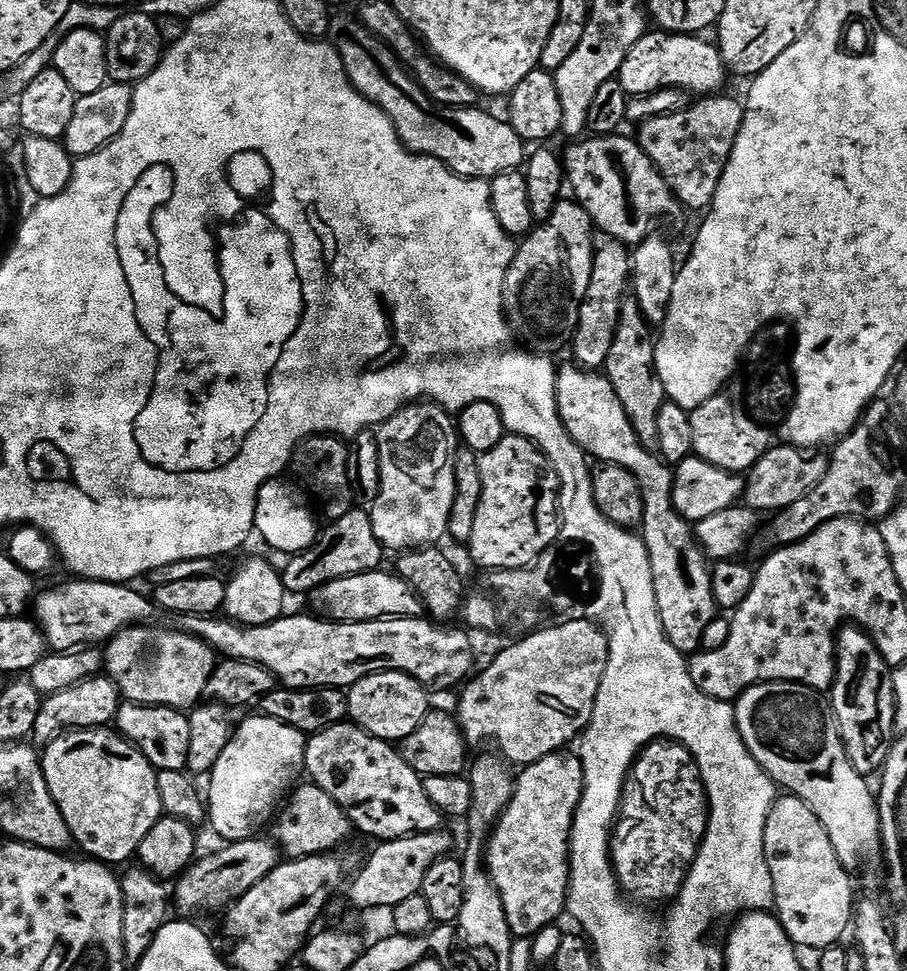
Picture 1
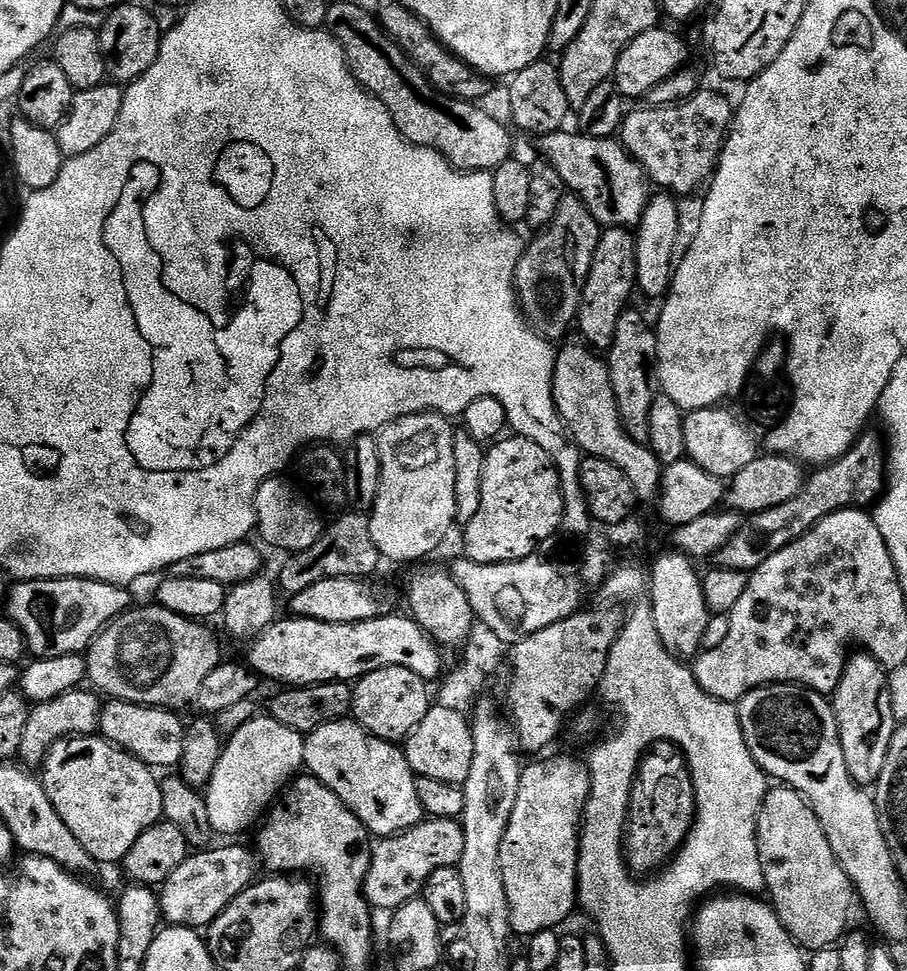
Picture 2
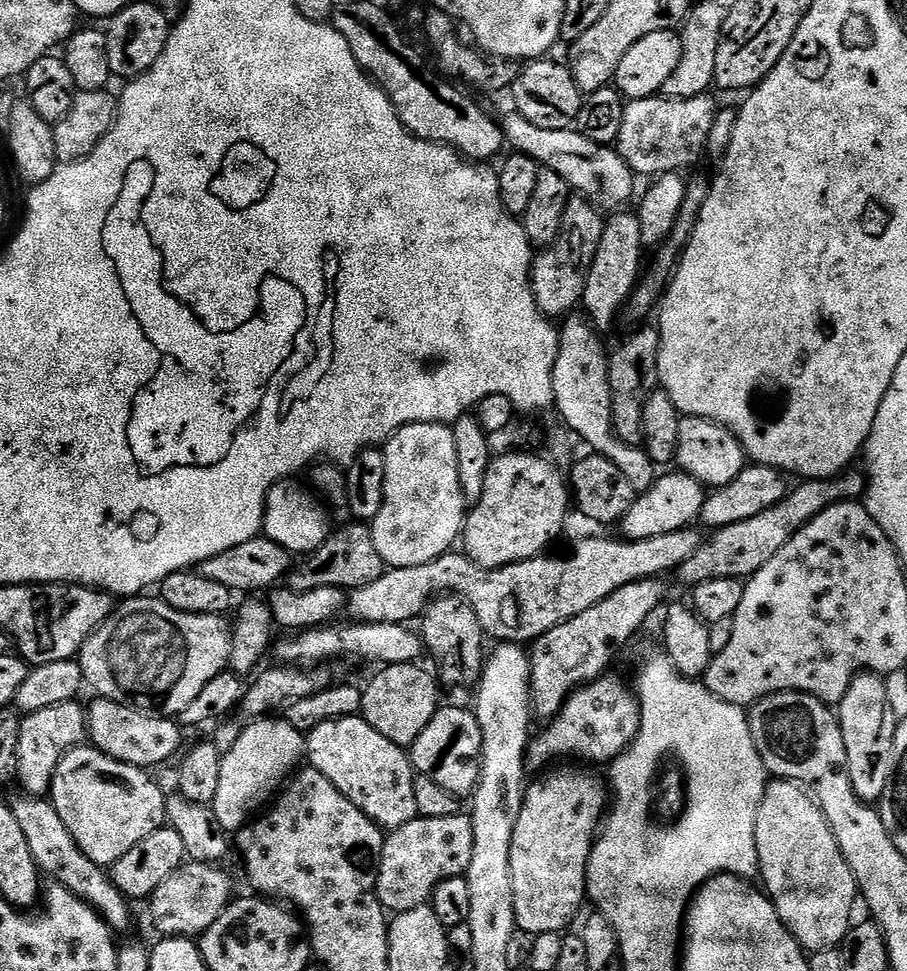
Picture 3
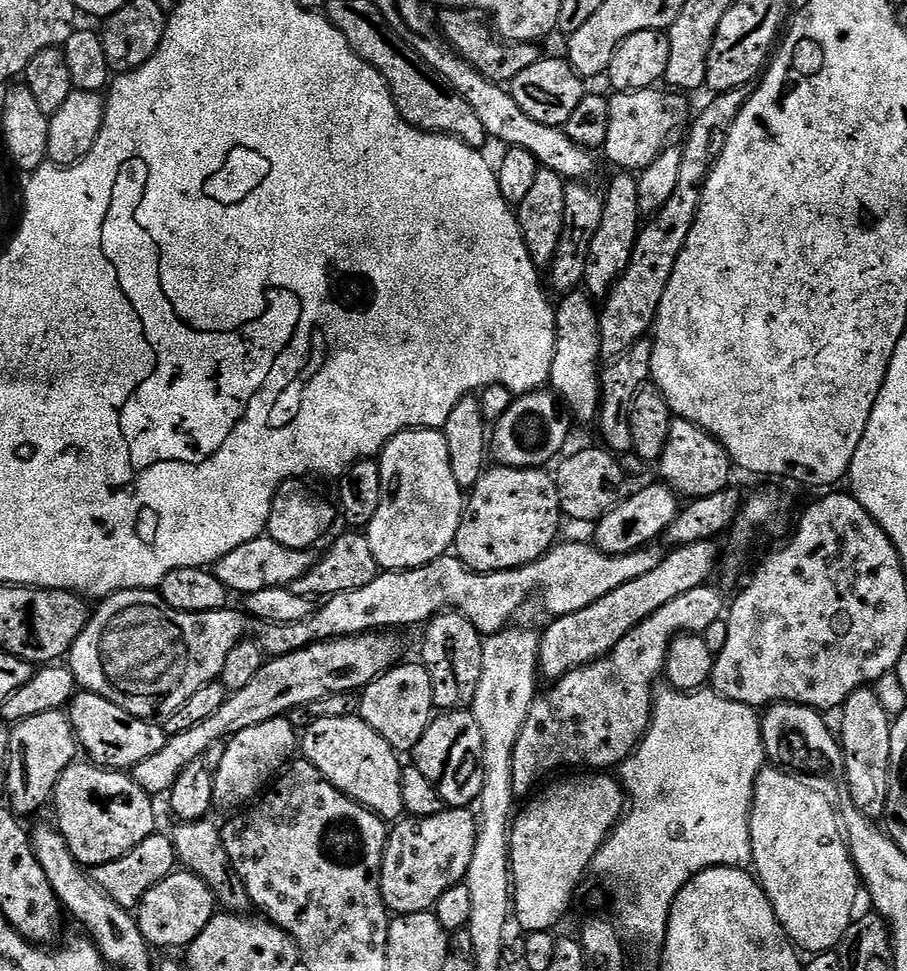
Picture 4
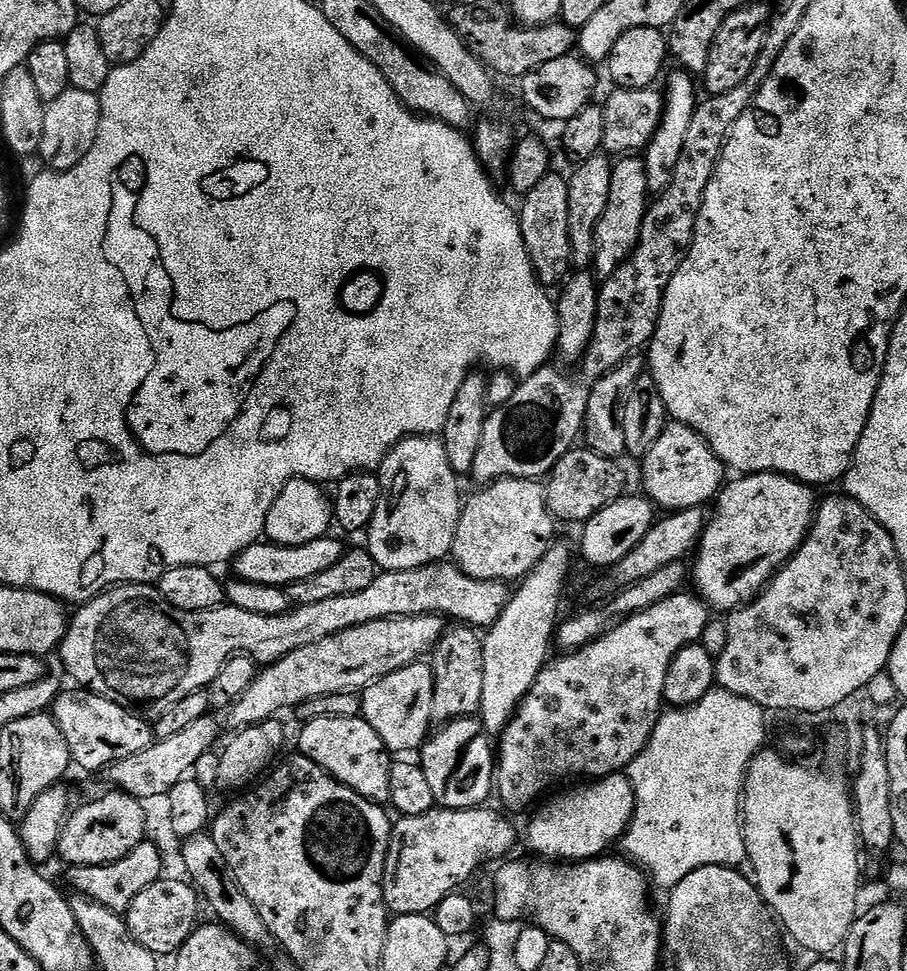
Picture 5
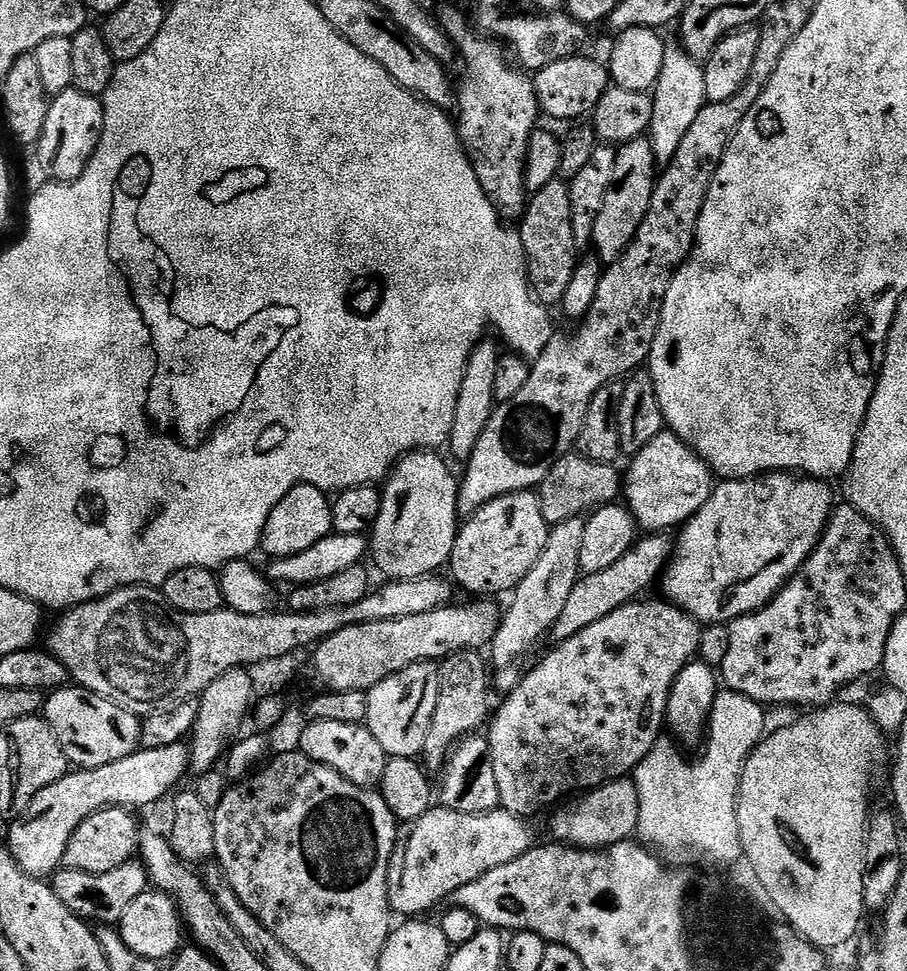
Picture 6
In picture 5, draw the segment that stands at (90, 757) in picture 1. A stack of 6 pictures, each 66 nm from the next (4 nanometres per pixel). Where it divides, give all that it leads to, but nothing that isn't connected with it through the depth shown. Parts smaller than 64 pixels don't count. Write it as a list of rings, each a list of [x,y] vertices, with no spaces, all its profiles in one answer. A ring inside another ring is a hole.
[[[108,790],[105,796],[97,800],[88,800],[80,809],[73,811],[68,819],[64,821],[60,830],[60,847],[58,849],[59,859],[65,860],[65,865],[77,868],[78,866],[102,866],[110,862],[118,862],[134,850],[134,846],[145,843],[148,832],[148,812],[143,803],[135,800],[130,794],[119,790]]]

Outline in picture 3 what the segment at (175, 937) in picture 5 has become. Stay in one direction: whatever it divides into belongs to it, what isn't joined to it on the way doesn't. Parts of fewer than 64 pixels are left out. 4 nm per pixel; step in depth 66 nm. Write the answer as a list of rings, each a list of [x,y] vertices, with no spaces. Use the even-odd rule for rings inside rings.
[[[185,862],[177,872],[170,874],[150,897],[152,924],[161,937],[182,936],[199,938],[224,913],[233,899],[232,880],[223,872],[220,864],[197,864]]]

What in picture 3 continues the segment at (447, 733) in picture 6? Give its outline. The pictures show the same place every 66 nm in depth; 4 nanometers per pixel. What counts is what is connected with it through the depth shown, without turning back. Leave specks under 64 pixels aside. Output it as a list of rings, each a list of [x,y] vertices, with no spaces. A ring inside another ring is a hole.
[[[441,594],[424,609],[418,620],[419,624],[418,632],[422,637],[423,647],[436,663],[435,671],[438,673],[439,683],[457,684],[460,688],[471,689],[479,681],[486,659],[486,647],[484,648],[486,637],[478,622],[478,614],[470,610],[470,606],[462,597],[455,594]]]

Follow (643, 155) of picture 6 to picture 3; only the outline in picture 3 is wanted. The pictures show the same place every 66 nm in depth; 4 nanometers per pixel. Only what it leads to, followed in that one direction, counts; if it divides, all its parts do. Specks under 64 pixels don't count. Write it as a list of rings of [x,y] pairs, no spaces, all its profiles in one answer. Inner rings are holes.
[[[621,210],[607,217],[602,238],[598,242],[598,250],[594,254],[594,262],[586,278],[582,312],[600,334],[606,334],[615,326],[616,319],[619,318],[620,312],[622,316],[625,311],[628,300],[642,275],[640,259],[646,252],[646,246],[642,242],[642,226],[639,215],[635,211],[628,211]]]

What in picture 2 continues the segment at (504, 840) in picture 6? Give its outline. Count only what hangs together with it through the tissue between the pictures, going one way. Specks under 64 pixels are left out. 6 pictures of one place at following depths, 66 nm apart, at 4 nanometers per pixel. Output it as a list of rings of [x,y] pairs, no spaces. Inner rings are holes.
[[[426,818],[410,830],[383,837],[372,849],[370,870],[364,879],[364,896],[373,909],[398,909],[423,893],[434,870],[457,867],[462,850],[466,850],[466,838],[459,820]]]

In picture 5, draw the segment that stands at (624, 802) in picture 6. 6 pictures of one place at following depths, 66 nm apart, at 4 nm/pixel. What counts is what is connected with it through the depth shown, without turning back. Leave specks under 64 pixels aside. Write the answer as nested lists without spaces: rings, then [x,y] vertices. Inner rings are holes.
[[[615,772],[601,780],[589,779],[569,788],[572,788],[569,792],[556,794],[561,796],[553,795],[545,799],[531,813],[533,816],[528,824],[528,848],[537,857],[552,862],[594,860],[605,855],[611,849],[608,848],[611,844],[619,845],[623,841],[624,833],[634,818],[634,786],[624,772]]]

